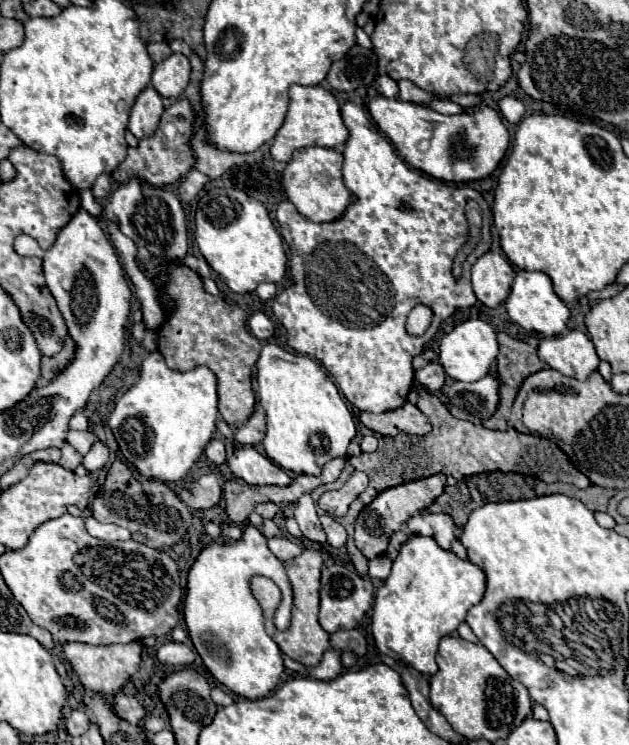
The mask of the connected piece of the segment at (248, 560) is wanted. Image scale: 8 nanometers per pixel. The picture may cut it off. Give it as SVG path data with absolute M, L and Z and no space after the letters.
M251 524L245 528L241 540L225 544L213 542L201 550L189 570L185 600L187 630L207 670L231 692L251 700L267 696L279 684L285 668L281 650L267 636L261 608L249 588L249 578L255 574L269 576L279 586L283 602L277 608L275 620L289 620L293 596L283 562L267 548L267 538Z

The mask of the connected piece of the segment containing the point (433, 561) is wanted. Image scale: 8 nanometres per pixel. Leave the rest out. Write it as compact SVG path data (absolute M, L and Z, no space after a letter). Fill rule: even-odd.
M413 534L399 548L399 556L393 562L391 574L383 580L375 596L371 634L377 648L413 666L423 674L437 672L437 644L443 636L449 636L465 620L465 614L485 594L485 572L479 564L461 560L453 550L445 550L435 538Z

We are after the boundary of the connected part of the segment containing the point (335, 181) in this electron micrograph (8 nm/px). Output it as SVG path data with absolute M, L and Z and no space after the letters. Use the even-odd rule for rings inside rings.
M309 146L293 152L291 162L287 162L283 170L283 188L289 202L295 204L297 212L303 218L311 222L331 222L345 212L353 196L343 186L341 166L343 166L343 154L337 148Z

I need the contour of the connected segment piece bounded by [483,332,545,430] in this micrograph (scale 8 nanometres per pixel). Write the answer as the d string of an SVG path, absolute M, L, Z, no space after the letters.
M499 332L497 340L499 340L497 370L501 376L501 404L493 418L485 420L483 426L493 430L505 430L509 426L511 406L519 392L519 386L523 384L523 378L543 370L545 362L539 360L537 348L529 346L525 340L513 338L505 332Z

